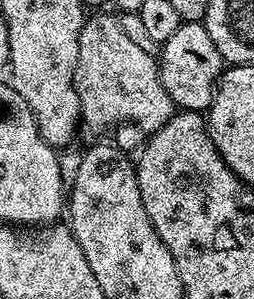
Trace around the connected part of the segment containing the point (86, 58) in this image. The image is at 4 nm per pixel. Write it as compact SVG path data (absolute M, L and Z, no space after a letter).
M86 17L79 36L79 60L73 83L84 125L113 134L112 141L126 152L136 151L175 113L171 96L167 96L161 83L158 59L131 40L116 17Z

